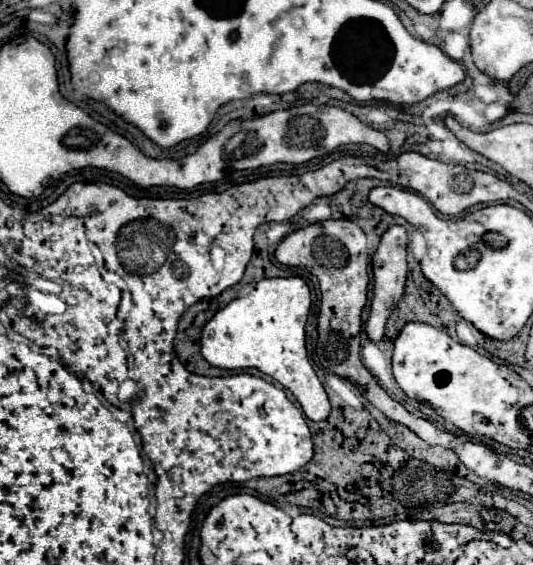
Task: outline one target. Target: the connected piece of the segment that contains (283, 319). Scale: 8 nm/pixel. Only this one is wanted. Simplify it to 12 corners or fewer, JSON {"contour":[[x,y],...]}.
{"contour":[[264,278],[204,326],[216,368],[260,370],[310,420],[330,402],[308,362],[310,288]]}

